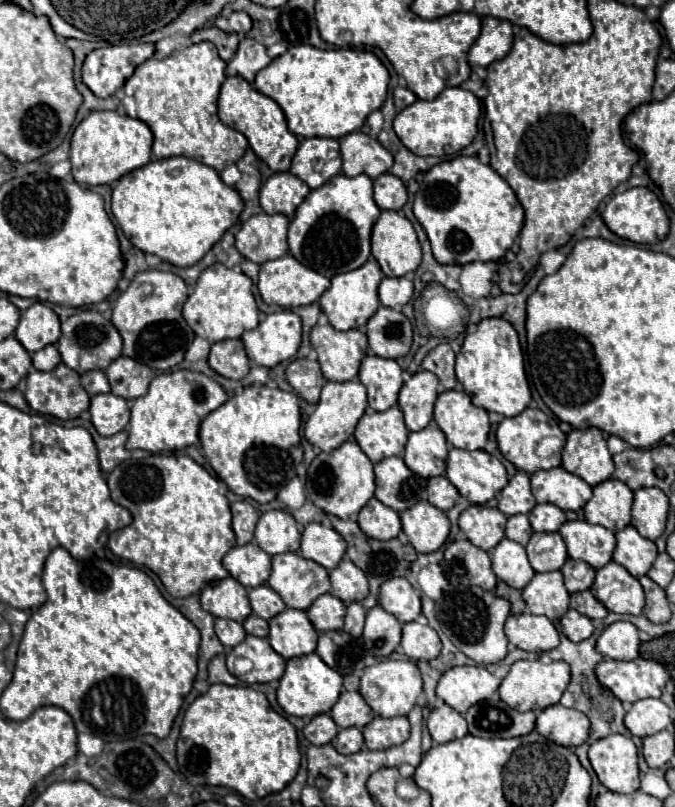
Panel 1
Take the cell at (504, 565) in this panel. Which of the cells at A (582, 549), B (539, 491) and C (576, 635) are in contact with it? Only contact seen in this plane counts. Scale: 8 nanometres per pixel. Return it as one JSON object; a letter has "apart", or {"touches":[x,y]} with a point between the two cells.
{"A":"apart","B":"apart","C":"apart"}

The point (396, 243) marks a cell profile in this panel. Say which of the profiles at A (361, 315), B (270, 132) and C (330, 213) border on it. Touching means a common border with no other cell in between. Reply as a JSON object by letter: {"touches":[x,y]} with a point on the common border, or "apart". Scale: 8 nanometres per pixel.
{"A":{"touches":[378,264]},"B":"apart","C":{"touches":[371,232]}}

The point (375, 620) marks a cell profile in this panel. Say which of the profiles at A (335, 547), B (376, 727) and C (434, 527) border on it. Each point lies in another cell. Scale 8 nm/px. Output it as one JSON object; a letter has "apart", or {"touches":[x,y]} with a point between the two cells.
{"A":"apart","B":"apart","C":"apart"}

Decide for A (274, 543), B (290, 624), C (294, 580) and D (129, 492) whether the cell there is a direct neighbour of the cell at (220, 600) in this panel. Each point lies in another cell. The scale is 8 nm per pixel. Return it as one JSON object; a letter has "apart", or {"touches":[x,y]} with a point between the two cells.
{"A":"apart","B":"apart","C":"apart","D":{"touches":[212,581]}}

